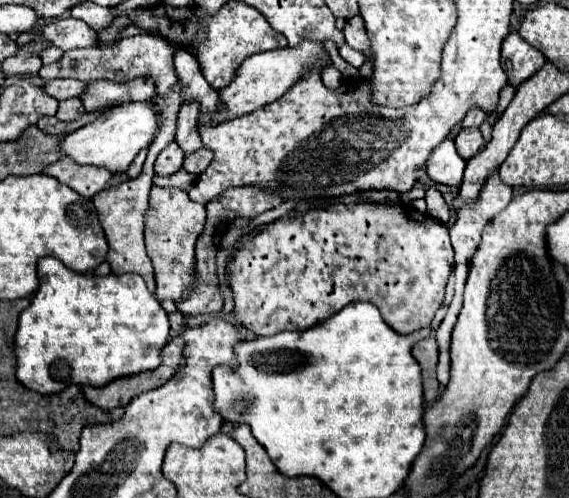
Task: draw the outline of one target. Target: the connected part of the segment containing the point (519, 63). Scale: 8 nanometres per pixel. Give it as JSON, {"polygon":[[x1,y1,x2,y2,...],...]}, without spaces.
{"polygon":[[516,32,508,34,502,44,502,66,512,86,518,86,534,76,544,66,544,62,544,54,530,46,526,40,522,40]]}

